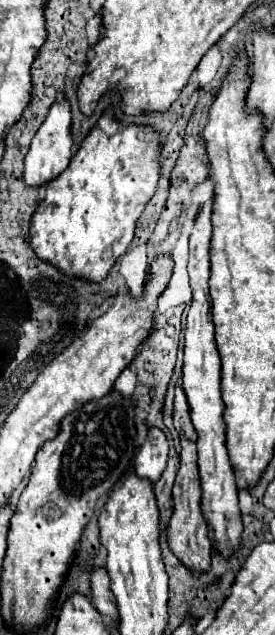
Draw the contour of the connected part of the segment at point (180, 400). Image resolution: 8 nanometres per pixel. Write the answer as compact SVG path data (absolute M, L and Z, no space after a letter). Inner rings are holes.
M178 387L176 389L176 397L174 397L174 427L180 433L180 467L178 467L178 475L176 475L176 483L174 483L174 515L170 519L170 527L168 527L168 541L172 551L176 551L176 557L192 571L206 571L210 567L210 551L212 551L212 541L208 537L208 525L202 517L200 511L200 473L198 473L198 463L196 463L196 429L192 425L190 419L190 405L188 399L184 395L184 389Z

